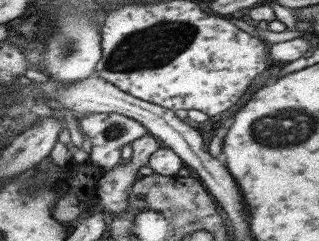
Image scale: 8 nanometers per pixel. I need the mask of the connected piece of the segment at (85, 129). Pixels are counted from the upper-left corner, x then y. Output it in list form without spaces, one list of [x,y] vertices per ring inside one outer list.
[[[115,113],[81,115],[78,117],[78,126],[83,136],[88,136],[91,142],[88,161],[101,171],[118,166],[121,146],[131,144],[147,134],[136,120]]]

